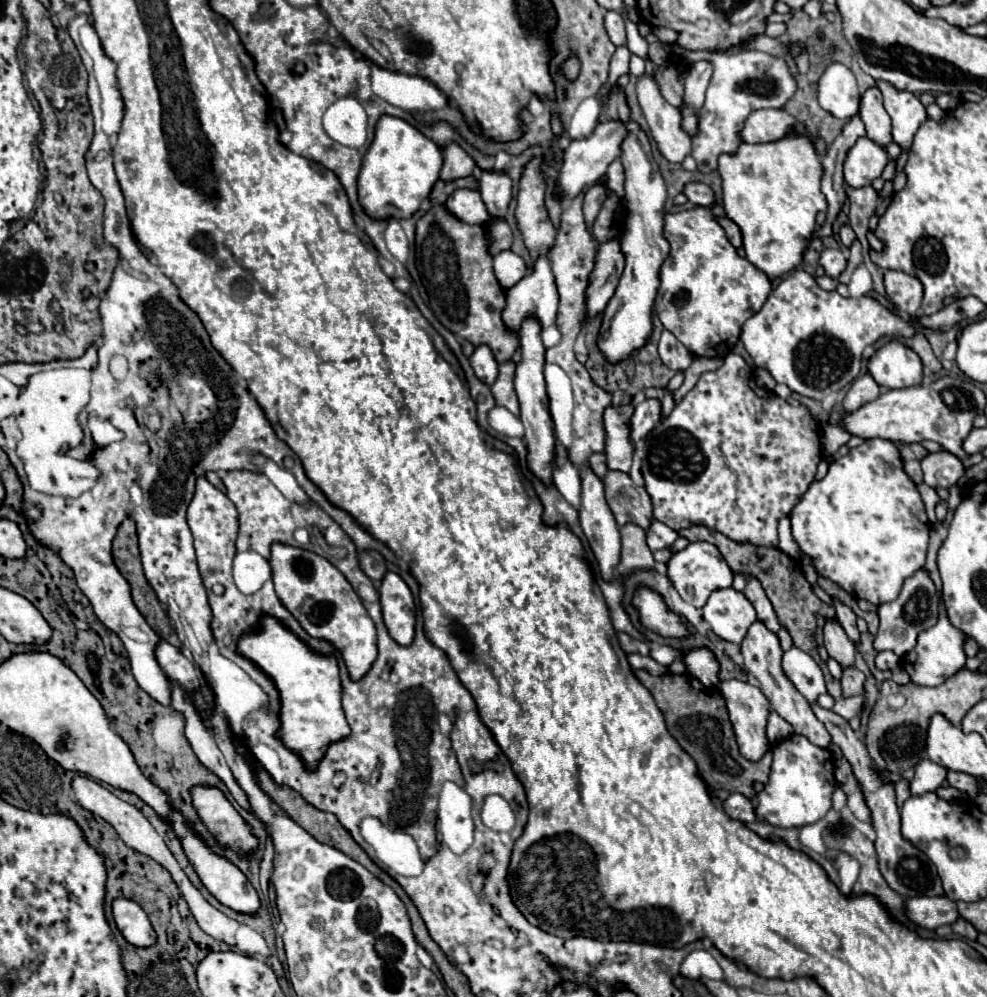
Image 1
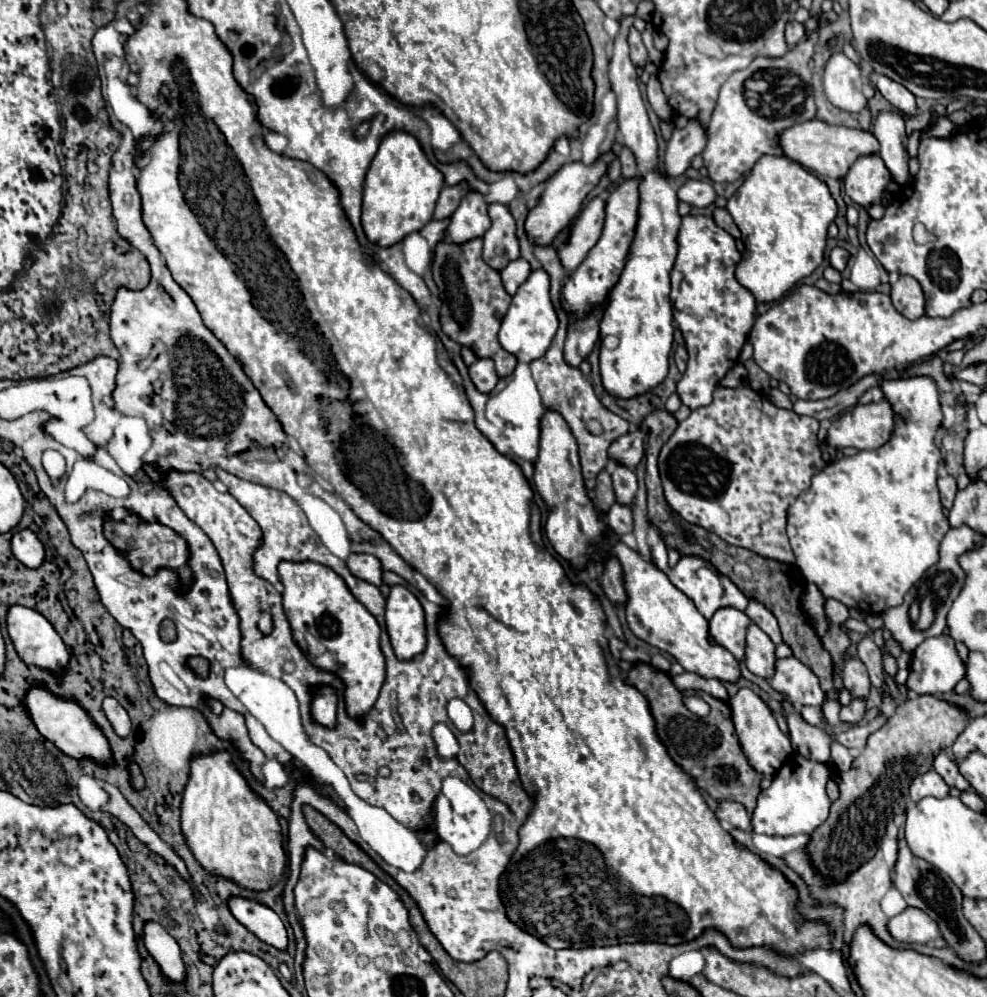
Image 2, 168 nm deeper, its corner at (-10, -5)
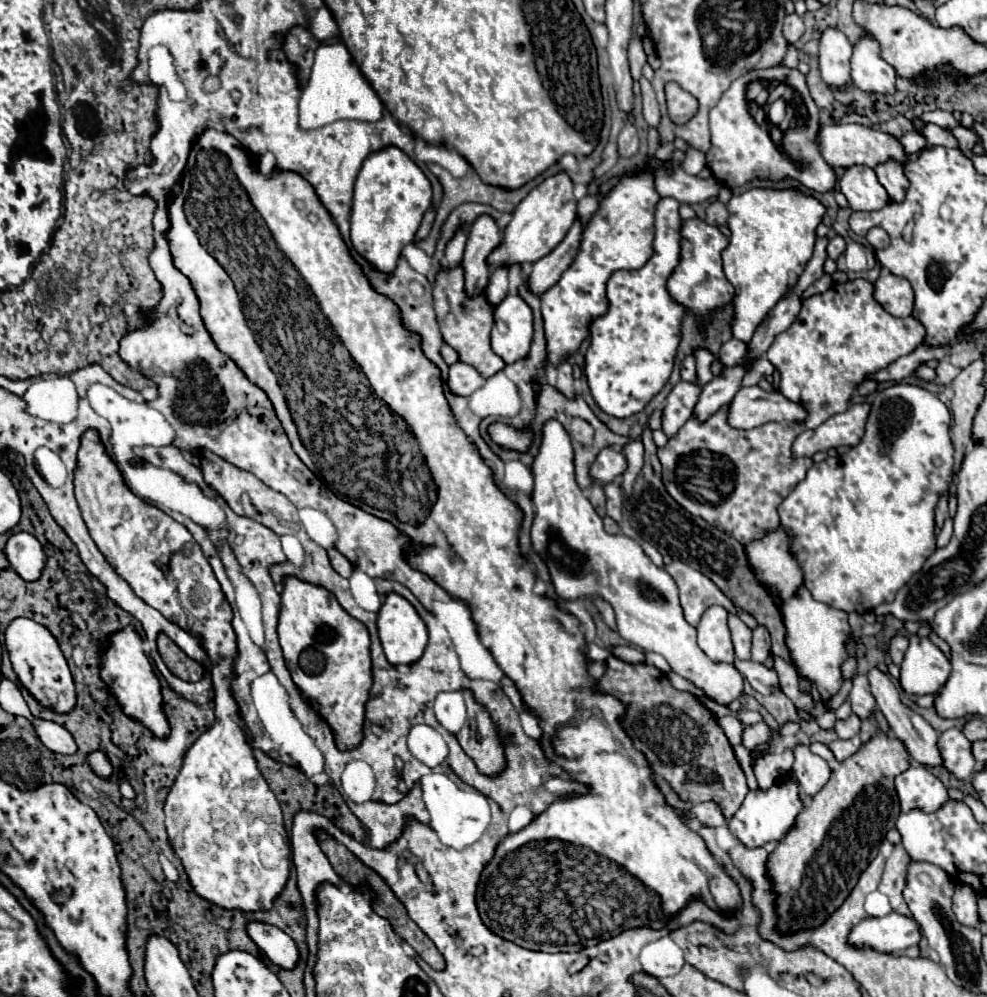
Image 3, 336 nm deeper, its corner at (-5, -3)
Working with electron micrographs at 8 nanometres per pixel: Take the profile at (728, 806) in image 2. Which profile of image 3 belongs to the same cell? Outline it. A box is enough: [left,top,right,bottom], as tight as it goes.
[690,801,728,827]

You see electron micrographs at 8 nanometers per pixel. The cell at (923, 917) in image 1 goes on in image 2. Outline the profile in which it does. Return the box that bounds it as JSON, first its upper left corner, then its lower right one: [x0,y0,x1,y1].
[887,907,939,943]

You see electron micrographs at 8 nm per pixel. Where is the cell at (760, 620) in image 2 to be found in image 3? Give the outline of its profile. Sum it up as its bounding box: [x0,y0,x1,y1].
[752,625,770,663]

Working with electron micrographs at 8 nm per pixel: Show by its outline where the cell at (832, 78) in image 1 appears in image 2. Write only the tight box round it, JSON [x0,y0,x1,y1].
[823,53,867,113]

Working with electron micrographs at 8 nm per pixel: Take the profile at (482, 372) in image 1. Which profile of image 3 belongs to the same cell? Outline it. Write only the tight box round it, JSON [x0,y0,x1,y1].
[448,361,486,397]

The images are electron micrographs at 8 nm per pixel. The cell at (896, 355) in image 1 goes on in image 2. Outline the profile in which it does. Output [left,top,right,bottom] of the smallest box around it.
[787,377,949,615]

